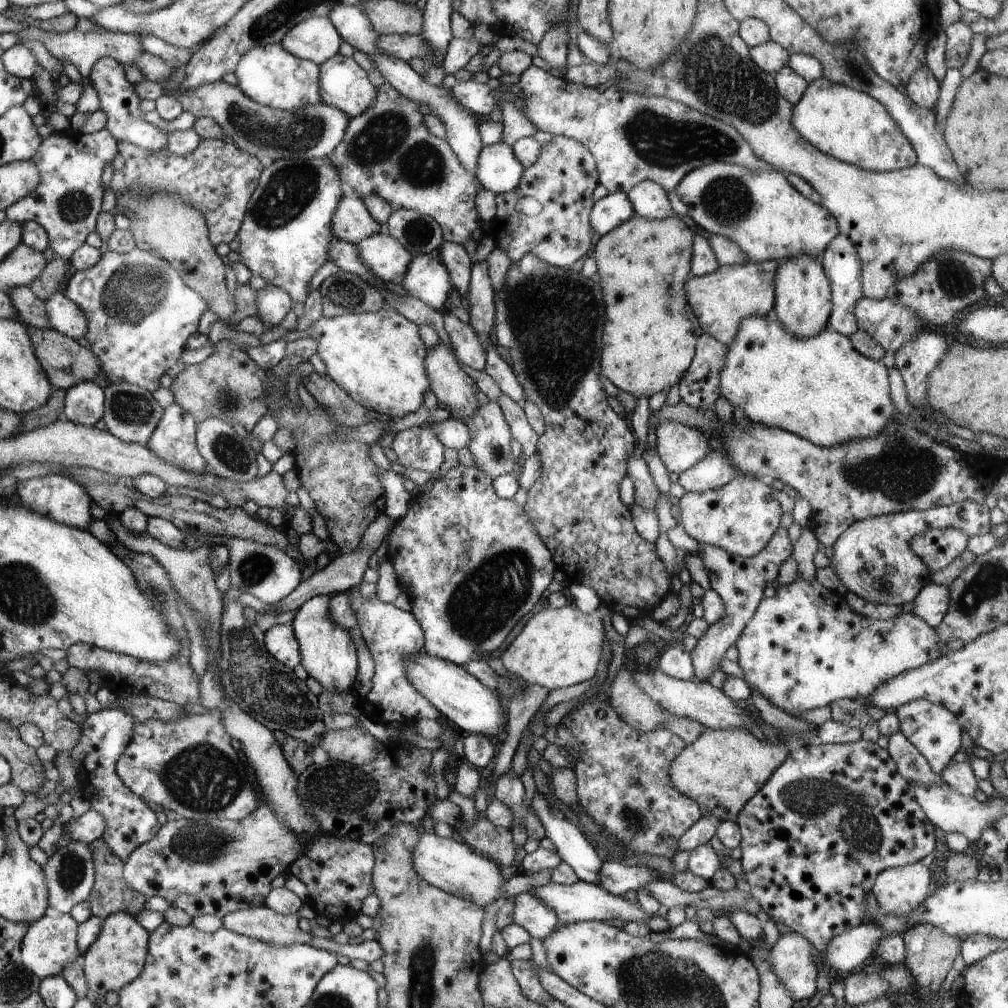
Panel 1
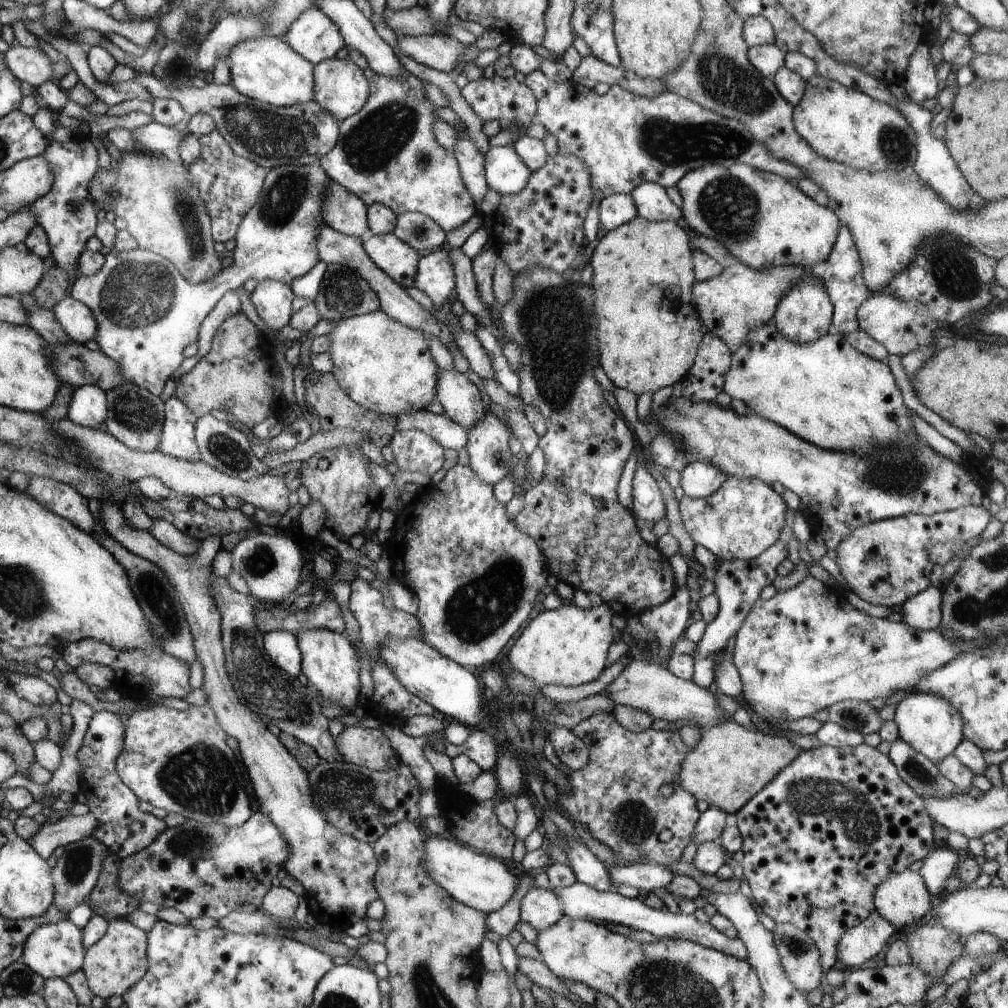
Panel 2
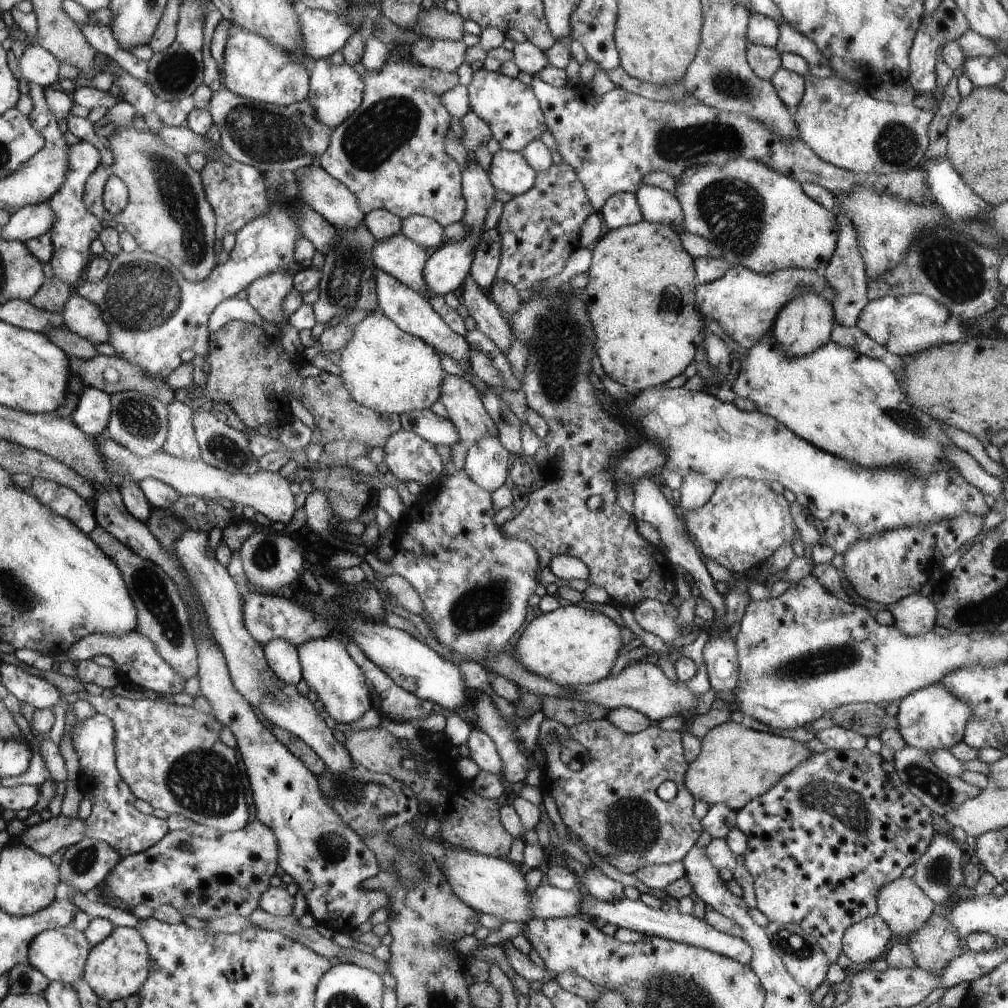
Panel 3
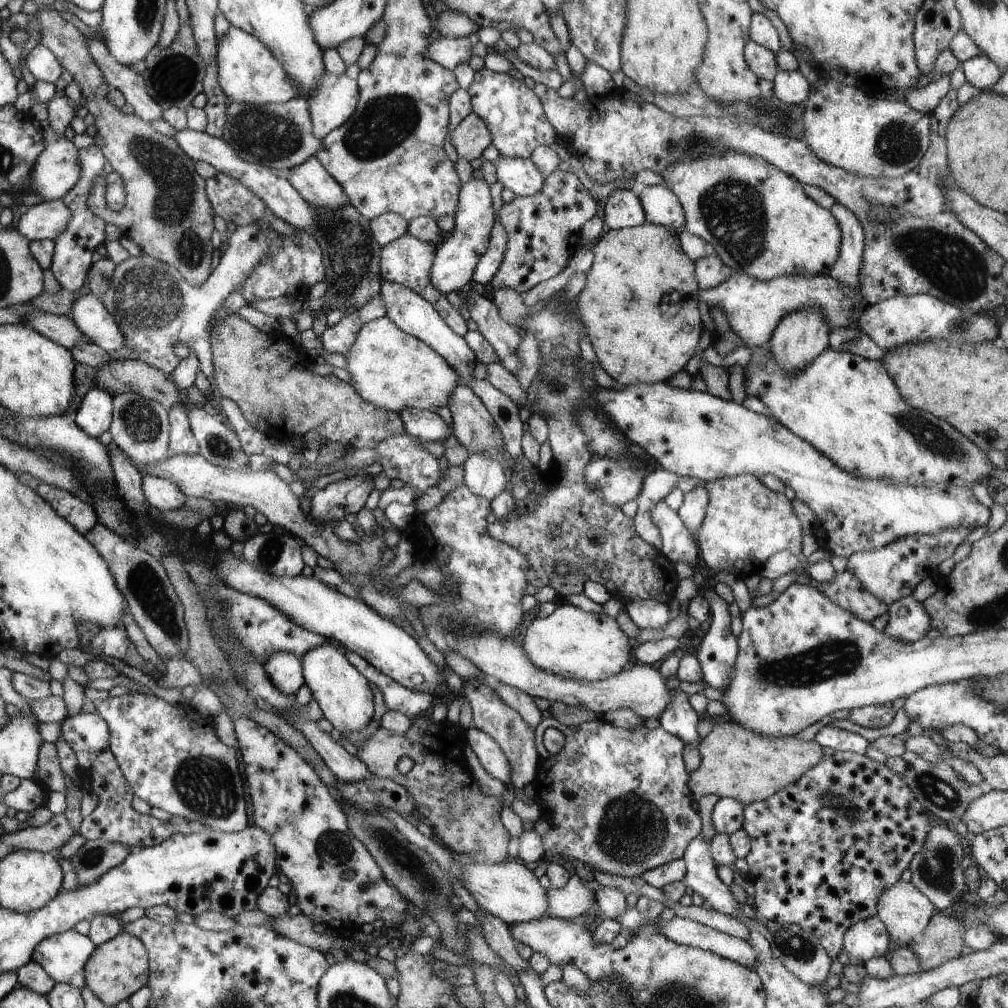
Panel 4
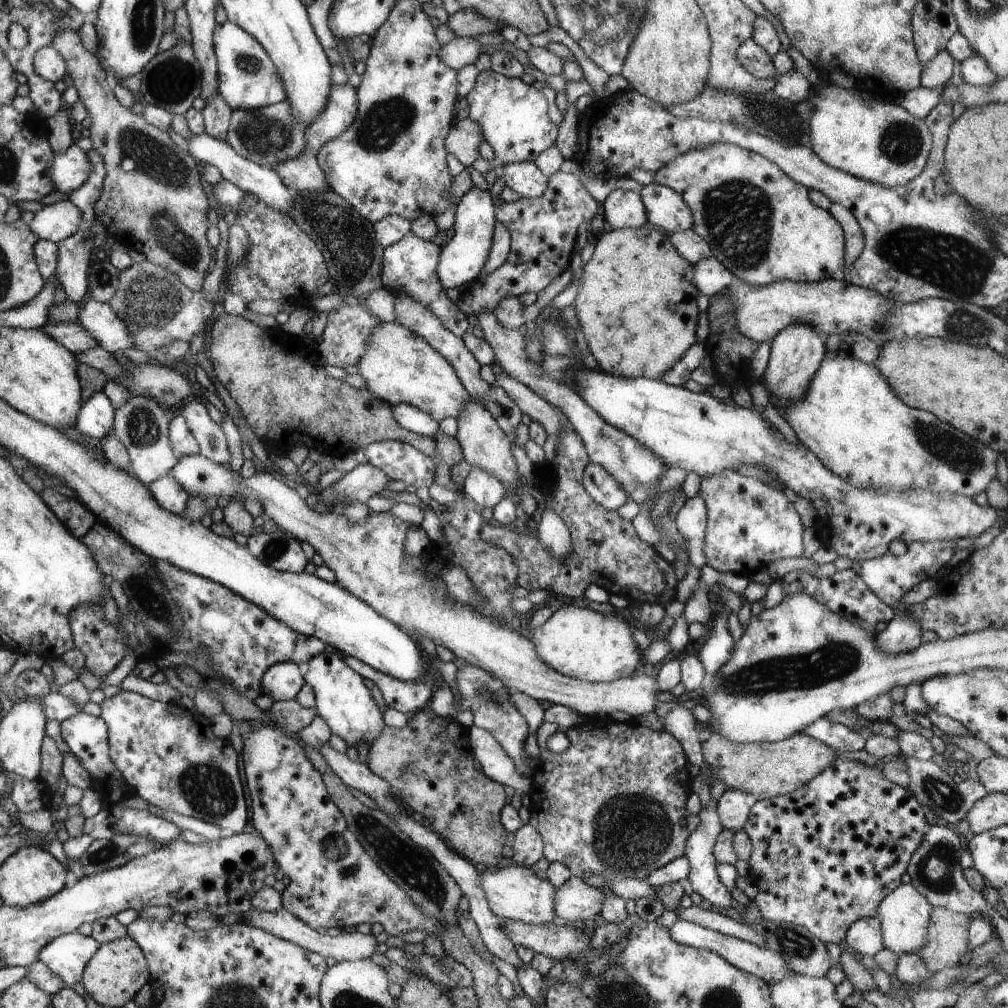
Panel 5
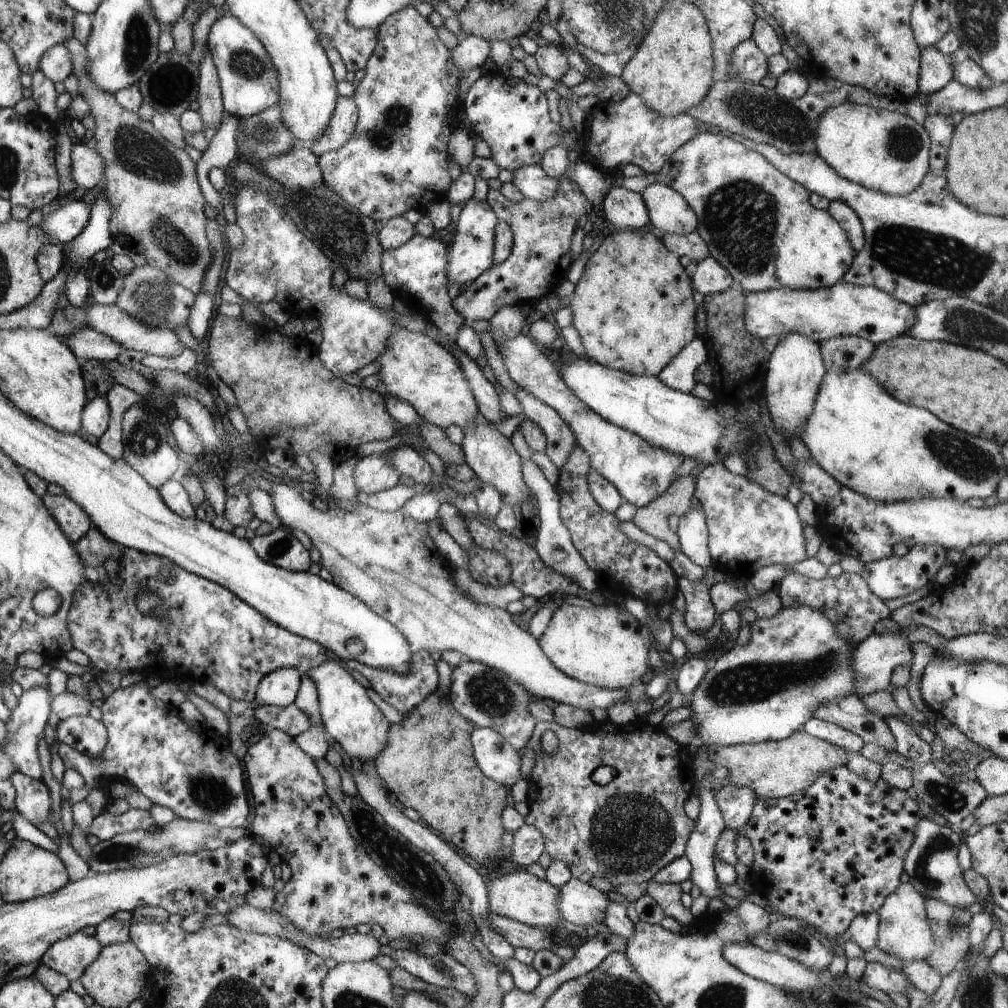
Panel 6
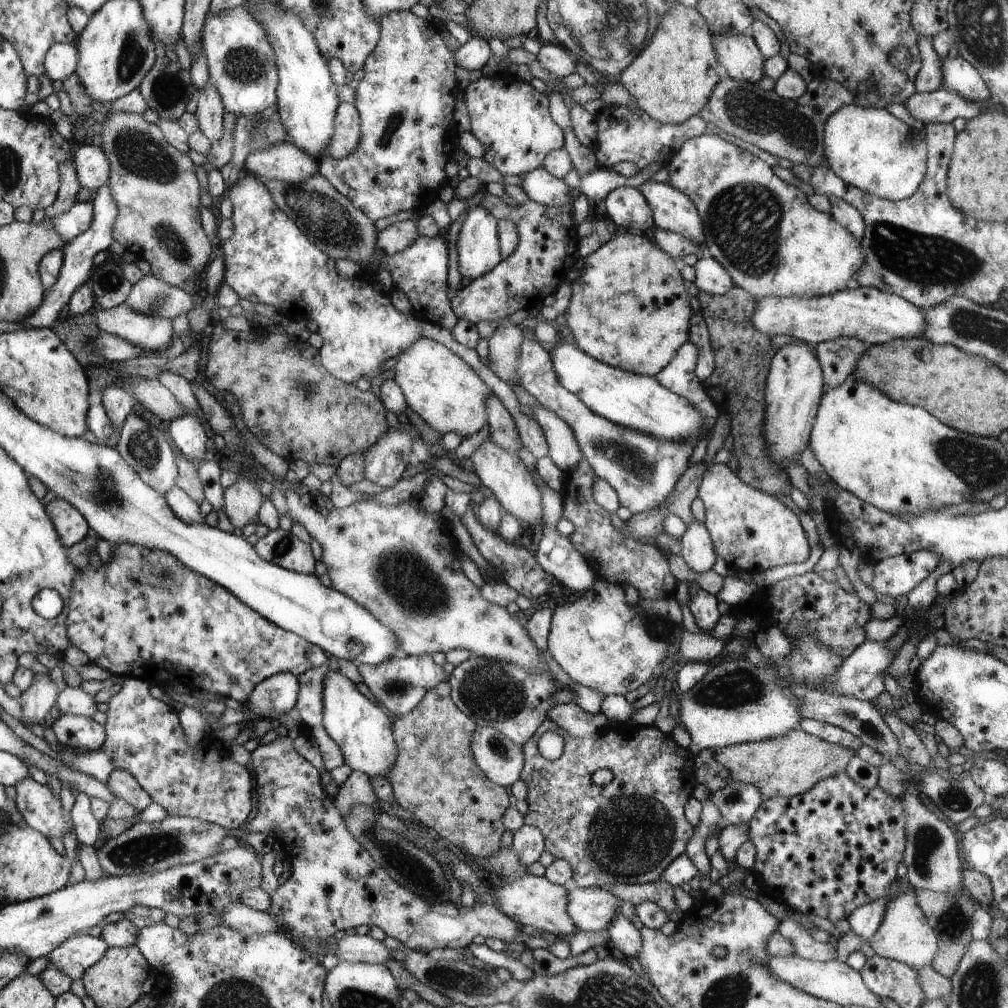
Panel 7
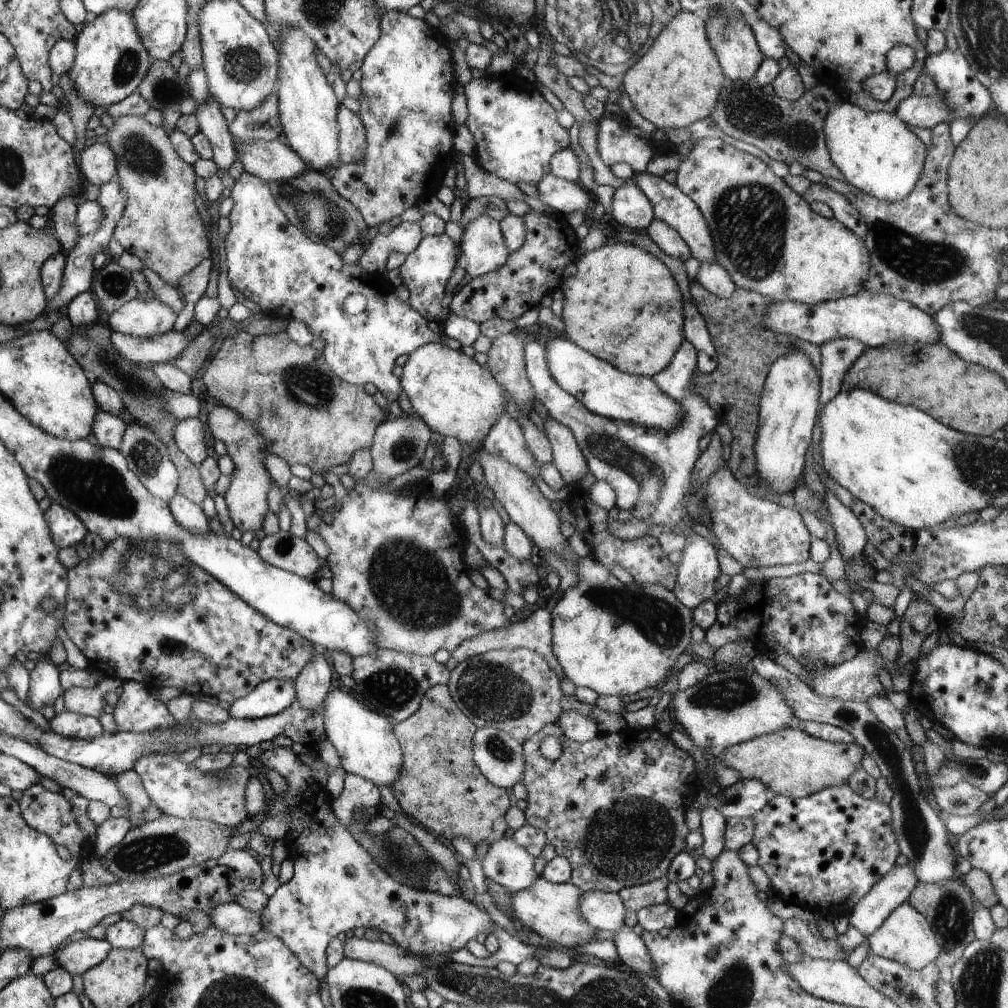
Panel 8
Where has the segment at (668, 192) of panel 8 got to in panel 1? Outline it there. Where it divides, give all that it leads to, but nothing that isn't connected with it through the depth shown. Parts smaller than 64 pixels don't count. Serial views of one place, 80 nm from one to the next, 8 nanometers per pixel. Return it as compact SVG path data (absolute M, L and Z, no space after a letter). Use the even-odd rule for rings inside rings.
M639 182L627 195L638 216L658 220L678 216L670 204L666 190L655 182Z

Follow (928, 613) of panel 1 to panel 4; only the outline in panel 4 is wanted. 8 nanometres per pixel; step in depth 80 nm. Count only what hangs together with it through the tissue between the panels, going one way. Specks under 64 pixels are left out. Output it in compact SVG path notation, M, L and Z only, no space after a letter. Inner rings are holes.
M912 595L905 596L888 607L888 624L883 629L886 636L902 642L913 643L920 640L930 630L930 617L924 605Z

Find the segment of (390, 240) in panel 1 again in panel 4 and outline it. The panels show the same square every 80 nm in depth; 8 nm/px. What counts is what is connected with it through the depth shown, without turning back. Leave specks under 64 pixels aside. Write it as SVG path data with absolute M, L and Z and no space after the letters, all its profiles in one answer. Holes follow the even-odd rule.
M410 233L389 242L381 247L379 254L379 267L381 268L381 278L384 281L398 283L399 285L409 288L416 294L422 295L434 308L440 313L444 322L458 335L463 337L469 330L466 327L467 320L460 313L458 308L454 308L443 292L440 292L431 282L432 260L434 258L434 250L430 244L416 238Z

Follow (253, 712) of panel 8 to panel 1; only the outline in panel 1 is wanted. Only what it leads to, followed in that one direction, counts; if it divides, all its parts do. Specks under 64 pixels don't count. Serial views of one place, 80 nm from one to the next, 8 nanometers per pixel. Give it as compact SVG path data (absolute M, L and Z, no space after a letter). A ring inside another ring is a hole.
M275 625L262 635L266 650L277 661L292 670L302 663L302 651L299 649L298 637L291 626Z

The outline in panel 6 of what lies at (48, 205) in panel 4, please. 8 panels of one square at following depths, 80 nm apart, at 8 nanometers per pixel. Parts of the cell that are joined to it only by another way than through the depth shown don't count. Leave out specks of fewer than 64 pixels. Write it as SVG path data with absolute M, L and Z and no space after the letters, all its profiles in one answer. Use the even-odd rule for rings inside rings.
M70 201L62 208L45 215L39 227L52 242L70 244L84 229L91 218L91 206L86 201Z

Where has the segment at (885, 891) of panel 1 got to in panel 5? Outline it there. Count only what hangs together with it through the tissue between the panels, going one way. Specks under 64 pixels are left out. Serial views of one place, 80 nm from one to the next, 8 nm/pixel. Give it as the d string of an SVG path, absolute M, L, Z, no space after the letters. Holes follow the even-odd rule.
M902 883L897 886L878 905L877 919L881 924L883 948L888 948L896 954L916 953L927 944L927 926L931 919L933 906L925 896L922 896L912 883Z

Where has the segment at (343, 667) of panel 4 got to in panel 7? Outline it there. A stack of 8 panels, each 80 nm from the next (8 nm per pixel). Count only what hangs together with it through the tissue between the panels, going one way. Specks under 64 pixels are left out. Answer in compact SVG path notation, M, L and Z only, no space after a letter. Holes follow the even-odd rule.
M331 668L325 678L323 690L323 727L340 748L343 759L353 771L360 771L370 778L387 776L388 771L395 765L399 754L398 743L394 735L394 718L384 708L362 695L355 684L337 668Z

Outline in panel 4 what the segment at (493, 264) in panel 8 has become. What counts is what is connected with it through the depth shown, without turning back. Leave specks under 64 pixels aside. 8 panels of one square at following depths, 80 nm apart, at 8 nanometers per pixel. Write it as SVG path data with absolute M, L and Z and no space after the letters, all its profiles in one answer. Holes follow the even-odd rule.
M472 176L461 186L459 209L456 209L454 220L455 227L451 237L440 244L435 266L431 269L431 282L445 295L473 282L475 270L483 254L487 252L491 230L497 219L494 217L490 186L486 181L475 180Z

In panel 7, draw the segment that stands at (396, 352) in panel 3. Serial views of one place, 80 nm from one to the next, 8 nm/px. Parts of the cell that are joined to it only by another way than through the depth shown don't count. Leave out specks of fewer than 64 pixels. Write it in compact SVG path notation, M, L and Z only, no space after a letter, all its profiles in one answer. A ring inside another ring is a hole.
M420 337L419 341L412 343L396 358L398 358L398 364L394 368L394 380L403 390L403 395L407 399L407 405L428 424L428 428L437 430L441 435L456 433L463 439L466 439L472 436L472 434L480 432L480 429L486 426L488 422L487 400L493 394L492 388L460 356L437 341L427 337Z

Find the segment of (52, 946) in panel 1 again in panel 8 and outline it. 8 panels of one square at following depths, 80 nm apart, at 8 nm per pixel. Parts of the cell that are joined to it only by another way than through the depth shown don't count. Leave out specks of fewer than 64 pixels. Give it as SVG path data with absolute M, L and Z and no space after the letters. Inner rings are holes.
M86 937L76 942L69 942L62 950L57 949L52 955L56 957L61 967L74 975L82 974L102 962L112 949L113 946L106 938L100 940Z

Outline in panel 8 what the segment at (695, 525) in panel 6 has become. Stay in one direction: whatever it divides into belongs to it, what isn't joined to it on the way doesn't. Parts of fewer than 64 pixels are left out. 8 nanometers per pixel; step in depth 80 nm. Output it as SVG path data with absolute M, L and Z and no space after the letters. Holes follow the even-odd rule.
M701 535L685 545L677 568L677 583L672 592L689 609L714 599L716 580L720 576L717 552Z

